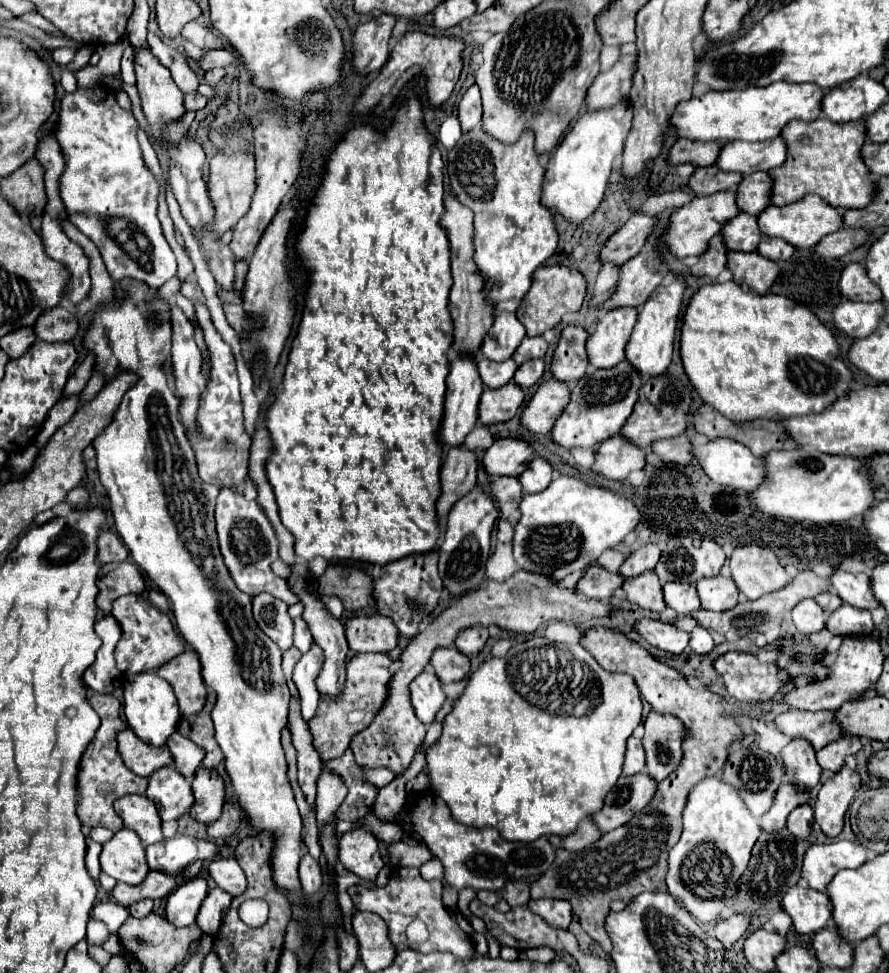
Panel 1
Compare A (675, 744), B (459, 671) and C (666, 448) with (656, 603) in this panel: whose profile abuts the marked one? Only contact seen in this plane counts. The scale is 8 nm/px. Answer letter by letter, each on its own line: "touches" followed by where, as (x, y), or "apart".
A: apart
B: apart
C: apart

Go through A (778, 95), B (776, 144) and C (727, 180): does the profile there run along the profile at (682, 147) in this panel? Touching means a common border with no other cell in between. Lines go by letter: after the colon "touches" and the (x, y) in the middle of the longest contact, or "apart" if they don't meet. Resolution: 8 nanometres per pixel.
A: touches (701, 140)
B: touches (718, 153)
C: touches (705, 166)

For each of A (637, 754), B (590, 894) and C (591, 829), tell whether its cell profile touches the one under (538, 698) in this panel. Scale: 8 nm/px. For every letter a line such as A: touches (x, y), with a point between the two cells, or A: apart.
A: touches (625, 753)
B: touches (611, 670)
C: touches (572, 833)

